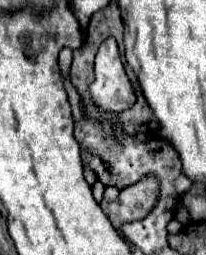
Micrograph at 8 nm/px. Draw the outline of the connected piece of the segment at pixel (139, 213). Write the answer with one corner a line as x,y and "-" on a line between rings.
145,178
135,186
127,186
119,192
119,198
109,202
103,198
101,208
107,212
115,230
121,230
123,224
145,218
155,206
159,196
159,184
155,178

